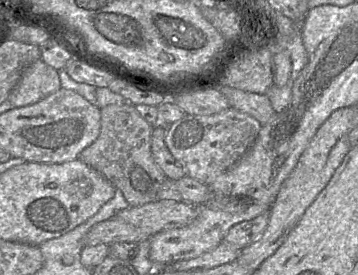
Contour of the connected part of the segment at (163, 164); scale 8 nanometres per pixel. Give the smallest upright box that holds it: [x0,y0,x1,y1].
[151,126,186,180]

